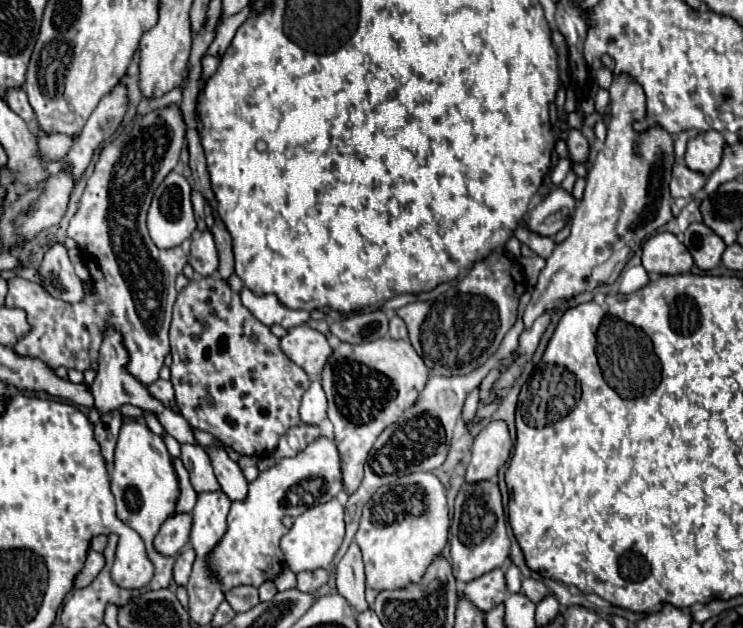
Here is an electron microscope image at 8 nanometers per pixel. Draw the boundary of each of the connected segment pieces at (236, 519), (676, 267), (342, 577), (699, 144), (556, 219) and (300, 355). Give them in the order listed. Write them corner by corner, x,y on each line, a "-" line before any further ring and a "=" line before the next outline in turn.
317,439
309,443
305,451
295,457
279,459
273,467
261,471
255,481
249,483
245,501
233,501
227,515
227,531
223,539
209,551
207,567
219,577
221,589
227,593
239,585
259,587
265,581
277,577
285,565
285,557
279,549
281,537
288,529
282,523
285,515
301,515
303,511
325,503
343,489
339,453
333,439
=
657,233
643,245
643,267
651,275
689,273
693,257
673,233
=
355,541
349,545
343,559
337,563
337,591
357,611
369,609
365,601
365,571
363,571
361,549
=
713,129
693,135
685,151
687,167
703,175
711,175
711,171
719,167
719,159
723,157
723,143
723,135
719,135
719,131
=
561,185
551,189
549,195
529,211
527,229
541,237
555,237
575,213
575,197
=
309,325
291,327
287,335
281,337
281,351
309,375
321,375
323,363
327,355
331,355
325,335

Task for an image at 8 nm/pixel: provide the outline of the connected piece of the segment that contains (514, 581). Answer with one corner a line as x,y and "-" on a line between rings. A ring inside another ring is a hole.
509,565
509,569
505,571
505,581
507,581
507,589
509,593
519,593
521,591
521,571
517,565

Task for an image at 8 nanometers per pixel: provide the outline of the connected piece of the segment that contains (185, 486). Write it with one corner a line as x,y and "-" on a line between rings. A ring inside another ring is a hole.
175,459
173,465
175,465
177,477
179,477
179,487
181,487
181,495
179,495
177,509
175,509
174,513
191,513
195,506
195,489
191,487
191,481
189,481
189,475
187,475
187,469
183,467
183,463
179,459

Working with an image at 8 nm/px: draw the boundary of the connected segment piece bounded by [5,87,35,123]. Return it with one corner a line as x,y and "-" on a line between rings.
11,87
11,89
7,89
5,91
5,101
27,123
35,119
35,113
31,111
31,105
27,101
27,93
23,91
23,87

